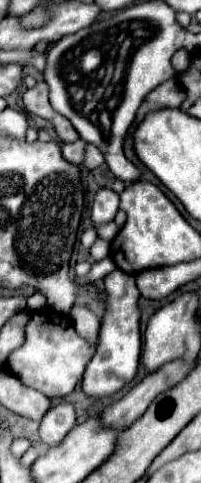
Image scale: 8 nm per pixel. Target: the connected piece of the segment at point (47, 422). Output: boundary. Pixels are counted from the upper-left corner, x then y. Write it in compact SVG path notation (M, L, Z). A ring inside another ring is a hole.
M72 403L50 407L40 421L40 439L46 445L58 445L64 435L76 425L76 409Z

